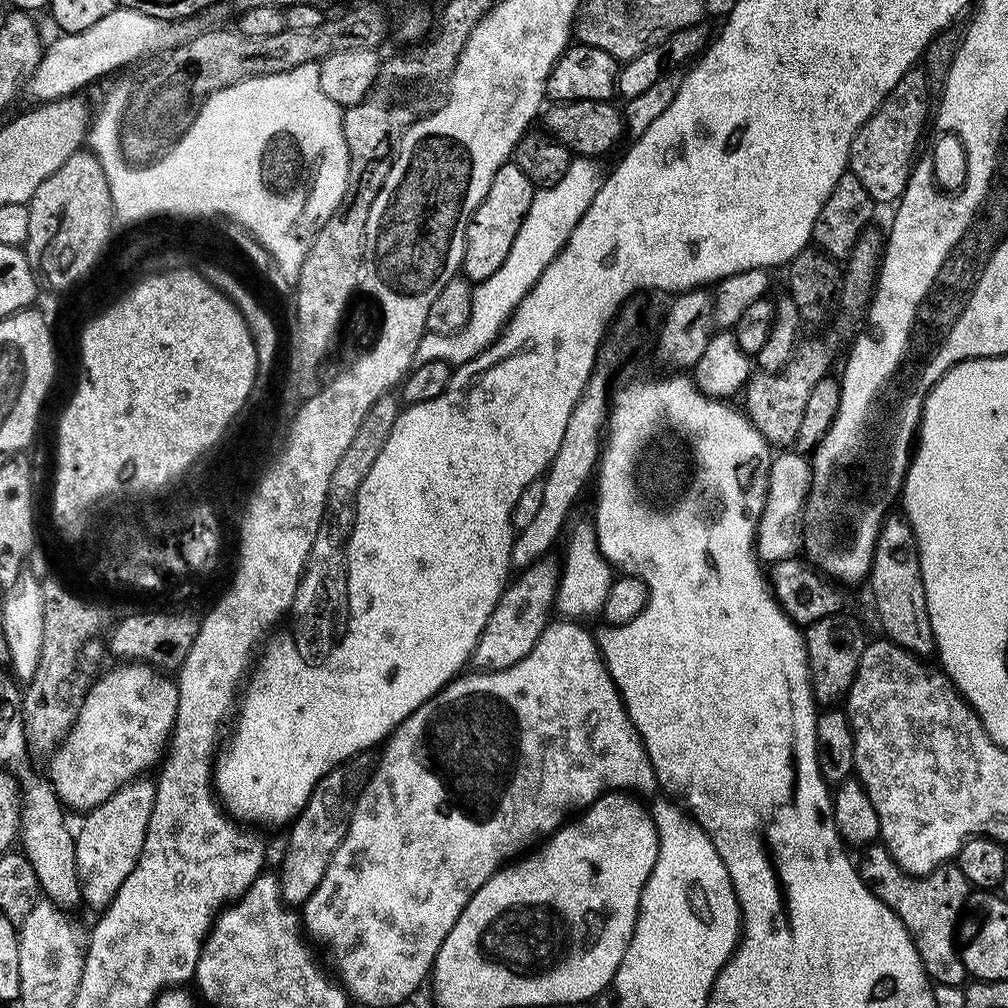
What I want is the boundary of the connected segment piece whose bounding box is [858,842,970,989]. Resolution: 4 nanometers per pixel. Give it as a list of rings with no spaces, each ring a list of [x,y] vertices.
[[[880,842],[867,845],[861,852],[864,853],[860,860],[858,856],[858,871],[862,882],[869,885],[872,893],[900,919],[902,926],[906,926],[929,980],[936,986],[945,984],[948,988],[959,989],[969,979],[958,944],[956,948],[956,923],[970,893],[966,874],[962,874],[954,862],[949,862],[925,876],[911,875],[896,864],[895,858]]]

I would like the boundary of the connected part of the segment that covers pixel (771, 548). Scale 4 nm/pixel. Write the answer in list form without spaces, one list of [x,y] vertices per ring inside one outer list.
[[[795,450],[781,452],[784,453],[781,456],[779,453],[768,469],[764,512],[760,515],[760,525],[756,527],[756,552],[764,562],[795,557],[802,548],[802,513],[806,508],[806,489],[810,484],[810,464]]]

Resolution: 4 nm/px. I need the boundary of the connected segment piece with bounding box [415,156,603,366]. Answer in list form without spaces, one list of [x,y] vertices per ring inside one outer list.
[[[573,157],[566,174],[554,186],[536,190],[534,198],[531,199],[530,210],[519,227],[505,262],[502,262],[494,274],[490,274],[490,278],[473,287],[470,318],[467,319],[466,326],[452,335],[425,333],[418,344],[418,350],[415,351],[415,365],[446,361],[453,366],[459,366],[484,352],[497,339],[518,302],[533,288],[545,272],[546,266],[564,248],[574,226],[581,220],[582,214],[589,208],[590,202],[600,189],[603,175],[595,164],[597,163],[589,157]]]

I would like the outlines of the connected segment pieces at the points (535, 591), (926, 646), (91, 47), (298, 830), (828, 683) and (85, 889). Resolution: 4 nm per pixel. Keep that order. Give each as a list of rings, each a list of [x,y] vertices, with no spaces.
[[[548,554],[543,559],[536,560],[519,573],[520,580],[513,579],[505,587],[482,630],[475,650],[472,651],[470,664],[473,669],[485,672],[506,670],[510,666],[522,662],[522,658],[526,658],[526,654],[530,654],[530,650],[534,650],[542,630],[550,623],[551,616],[548,615],[553,614],[556,607],[561,561],[557,557],[555,560],[553,556]]]
[[[900,514],[889,515],[878,534],[872,559],[872,571],[866,577],[872,587],[872,600],[876,603],[876,616],[885,637],[921,658],[936,652],[934,630],[926,606],[926,586],[922,582],[922,566],[914,530]]]
[[[117,6],[106,14],[106,18],[94,22],[94,26],[89,26],[87,30],[57,35],[45,47],[27,91],[30,96],[32,92],[33,101],[36,102],[59,100],[62,96],[79,93],[84,90],[80,88],[126,67],[134,60],[140,60],[151,52],[163,53],[181,43],[180,27],[179,23],[159,20],[157,16],[147,16],[133,8]]]
[[[356,762],[340,765],[320,779],[318,786],[310,794],[306,806],[295,820],[291,821],[292,833],[288,836],[288,849],[284,852],[284,861],[280,864],[280,898],[289,906],[302,906],[314,894],[330,866],[334,850],[342,842],[348,829],[348,817],[352,805],[362,787],[360,768]]]
[[[838,611],[833,616],[818,618],[818,622],[803,629],[812,697],[820,706],[836,706],[847,697],[864,653],[866,637],[863,626],[854,617],[844,615],[843,611]]]
[[[93,808],[83,817],[74,835],[80,894],[85,905],[104,910],[118,894],[123,880],[138,862],[150,816],[149,812],[97,812]]]

